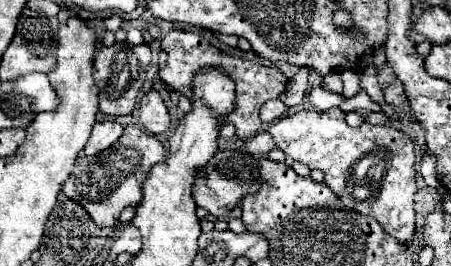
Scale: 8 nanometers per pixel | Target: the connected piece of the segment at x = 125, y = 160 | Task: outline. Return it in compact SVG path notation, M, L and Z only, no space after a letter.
M129 125L125 127L125 133L103 153L95 157L79 157L75 161L71 177L63 183L63 193L81 203L97 227L113 227L125 207L139 205L143 179L147 179L153 165L165 159L165 147L155 135L149 135L139 125Z

